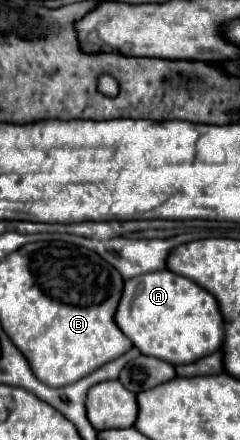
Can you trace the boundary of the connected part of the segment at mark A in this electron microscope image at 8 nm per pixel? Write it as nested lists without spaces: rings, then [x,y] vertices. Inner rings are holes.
[[[168,269],[126,279],[114,321],[142,355],[170,361],[172,365],[196,361],[222,347],[224,321],[214,295]]]

